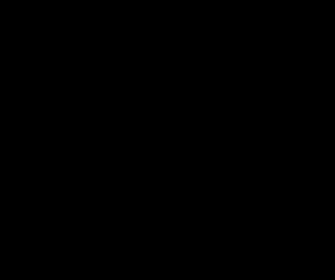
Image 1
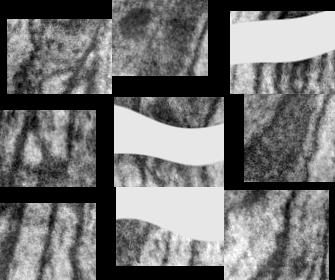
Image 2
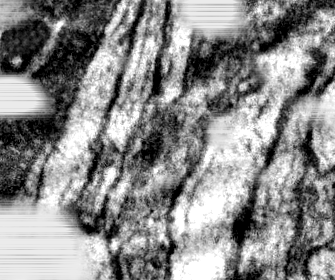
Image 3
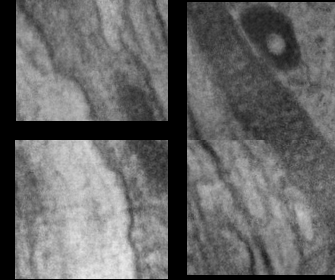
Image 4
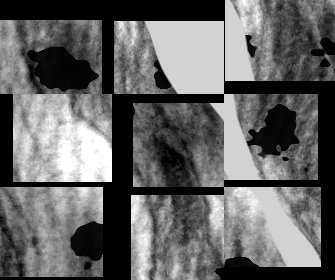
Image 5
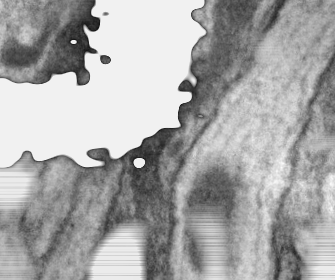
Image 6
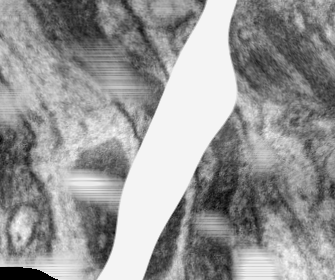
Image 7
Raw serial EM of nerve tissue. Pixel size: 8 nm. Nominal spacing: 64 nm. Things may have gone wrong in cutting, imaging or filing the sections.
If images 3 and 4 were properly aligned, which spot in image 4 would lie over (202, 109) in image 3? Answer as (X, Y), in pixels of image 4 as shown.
(91, 83)

